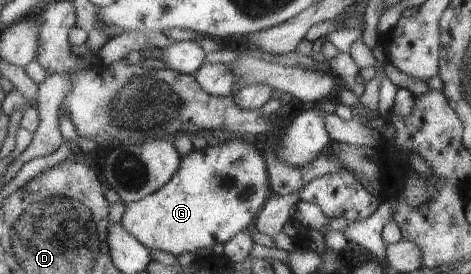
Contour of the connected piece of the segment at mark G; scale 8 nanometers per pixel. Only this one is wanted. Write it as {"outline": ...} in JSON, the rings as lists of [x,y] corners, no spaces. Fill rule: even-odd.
{"outline":[[[232,139],[194,149],[181,157],[181,167],[174,178],[165,187],[142,200],[125,205],[126,211],[122,217],[125,229],[143,242],[150,250],[164,250],[178,256],[184,252],[196,255],[209,250],[219,242],[228,242],[234,235],[246,230],[248,224],[254,222],[260,208],[268,202],[271,188],[269,175],[269,157],[264,157],[258,150],[255,141]]]}

